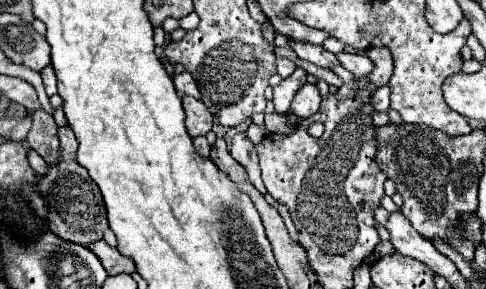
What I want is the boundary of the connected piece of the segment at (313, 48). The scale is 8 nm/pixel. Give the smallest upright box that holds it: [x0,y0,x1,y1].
[290,38,338,68]

